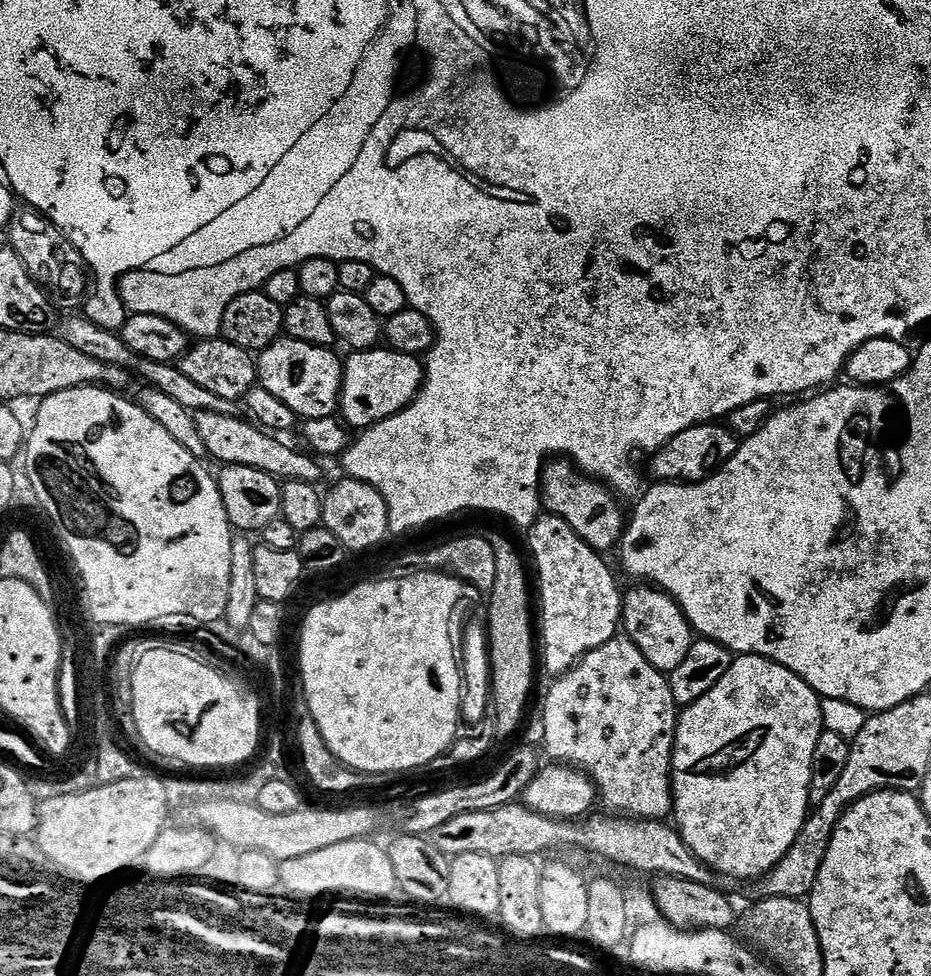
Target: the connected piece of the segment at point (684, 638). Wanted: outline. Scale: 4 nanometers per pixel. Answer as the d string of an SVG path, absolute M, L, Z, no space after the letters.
M636 586L627 589L622 600L622 628L628 639L638 646L650 663L658 671L671 674L686 654L690 654L690 646L694 639L694 629L683 611L679 601L668 592L656 586Z

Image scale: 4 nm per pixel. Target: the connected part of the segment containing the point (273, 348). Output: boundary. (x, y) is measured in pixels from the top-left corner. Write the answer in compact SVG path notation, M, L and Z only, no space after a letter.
M281 338L258 356L258 380L270 394L290 406L297 417L305 421L335 417L340 406L340 392L344 389L345 361L335 356L332 348L314 346Z

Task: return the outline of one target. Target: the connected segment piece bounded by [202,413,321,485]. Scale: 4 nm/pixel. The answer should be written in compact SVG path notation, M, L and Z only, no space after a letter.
M224 413L208 414L202 420L202 435L207 451L213 452L221 461L221 465L241 464L254 466L258 470L268 472L277 478L302 480L307 484L319 485L321 461L307 451L299 452L288 444L283 444L279 435L257 426L251 419L237 416L227 416Z

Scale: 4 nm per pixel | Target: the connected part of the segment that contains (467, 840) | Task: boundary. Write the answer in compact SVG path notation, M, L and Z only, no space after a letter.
M523 802L503 804L494 810L474 810L470 814L458 814L458 818L450 818L441 828L434 833L434 843L449 857L455 858L462 854L486 854L495 858L503 858L510 855L522 855L539 857L539 852L548 852L559 844L570 844L576 848L589 848L616 864L625 864L628 868L634 868L640 872L657 872L657 877L678 876L684 880L698 882L711 888L720 888L722 884L721 873L704 864L699 856L690 851L679 831L671 823L663 819L646 820L627 814L604 814L608 816L589 815L587 818L557 818L539 812Z

